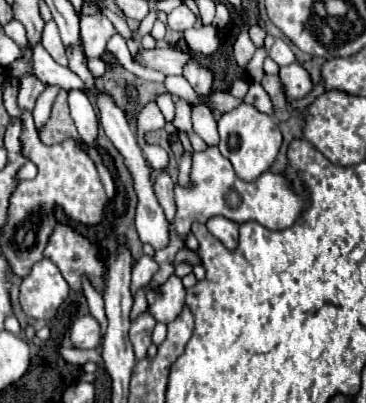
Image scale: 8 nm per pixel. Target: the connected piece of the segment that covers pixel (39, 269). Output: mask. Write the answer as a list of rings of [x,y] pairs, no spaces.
[[[42,259],[32,267],[30,275],[22,279],[20,307],[34,319],[52,321],[58,317],[58,309],[66,301],[68,291],[60,269],[50,259]]]

